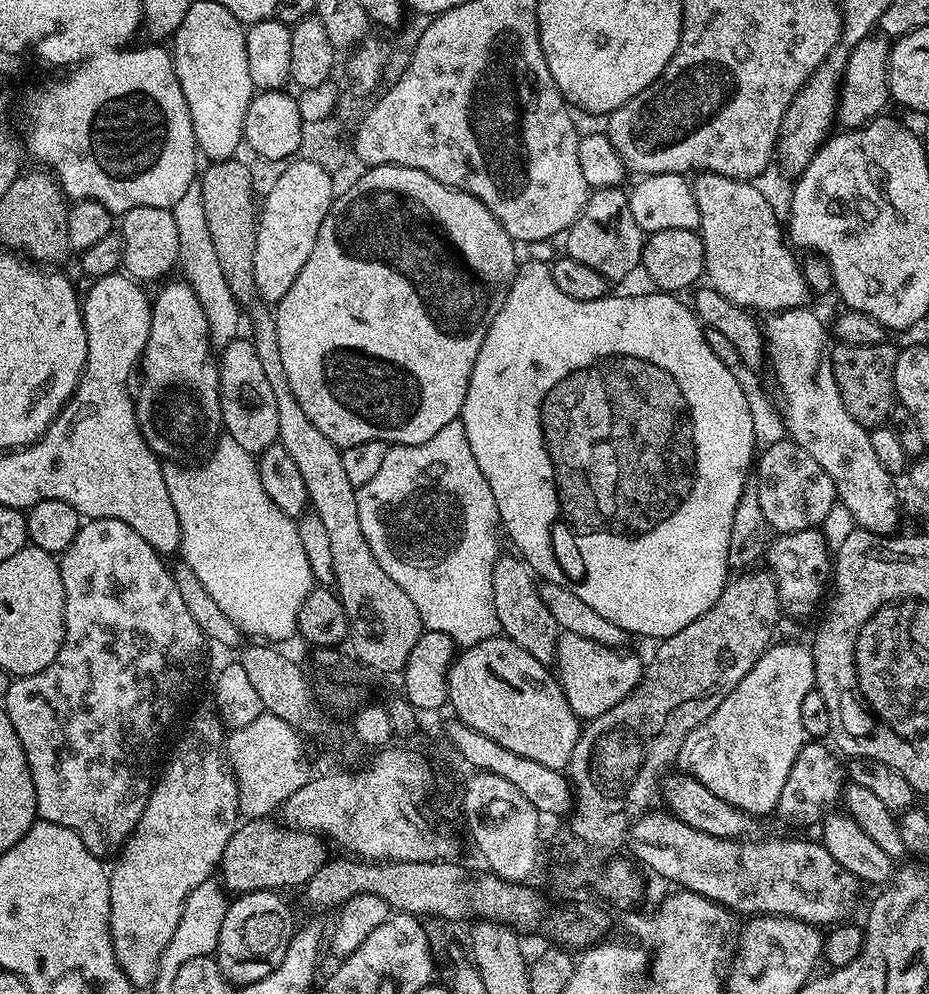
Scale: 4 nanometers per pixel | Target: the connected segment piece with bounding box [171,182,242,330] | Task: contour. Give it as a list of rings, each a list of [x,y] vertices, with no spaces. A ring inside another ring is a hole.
[[[193,182],[190,190],[178,198],[173,206],[174,222],[178,222],[178,234],[180,235],[180,259],[179,271],[183,279],[198,294],[198,298],[204,307],[204,313],[208,315],[209,329],[236,328],[240,324],[241,305],[236,303],[234,294],[230,294],[230,286],[226,286],[226,274],[222,274],[222,266],[218,266],[218,254],[214,254],[214,242],[210,242],[210,230],[206,226],[206,210],[202,210],[202,190],[199,183]]]

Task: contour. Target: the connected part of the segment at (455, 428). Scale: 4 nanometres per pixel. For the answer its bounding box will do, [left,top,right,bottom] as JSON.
[356,419,502,649]

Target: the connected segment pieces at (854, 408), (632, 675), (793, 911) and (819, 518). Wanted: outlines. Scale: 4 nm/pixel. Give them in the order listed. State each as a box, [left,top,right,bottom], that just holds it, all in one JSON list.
[[832,342,897,430],[554,632,645,722],[631,810,858,926],[754,438,838,534]]

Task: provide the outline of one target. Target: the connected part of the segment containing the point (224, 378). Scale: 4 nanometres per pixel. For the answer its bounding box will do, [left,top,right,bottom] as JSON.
[218,339,280,454]

